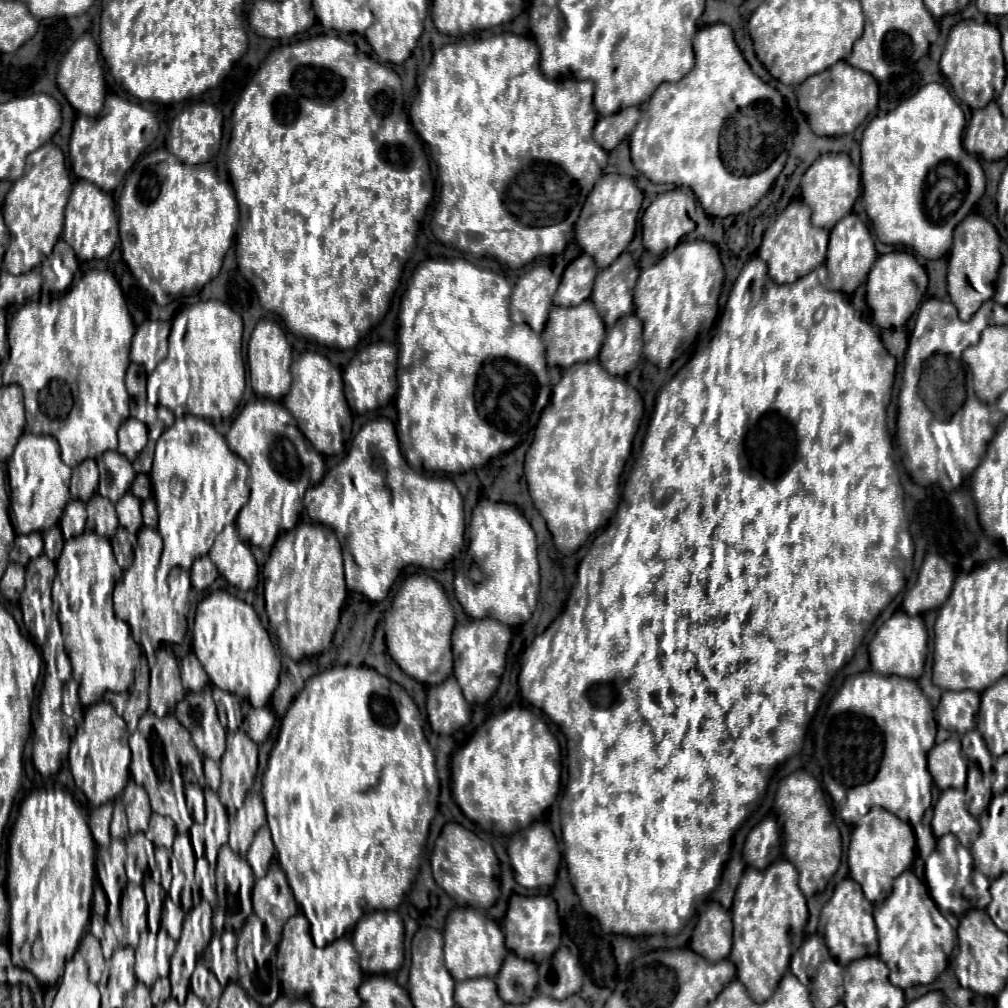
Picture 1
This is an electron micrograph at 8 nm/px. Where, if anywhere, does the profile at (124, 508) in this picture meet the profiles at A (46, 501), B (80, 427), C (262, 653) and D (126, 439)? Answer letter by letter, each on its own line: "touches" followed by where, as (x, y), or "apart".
A: apart
B: apart
C: apart
D: apart

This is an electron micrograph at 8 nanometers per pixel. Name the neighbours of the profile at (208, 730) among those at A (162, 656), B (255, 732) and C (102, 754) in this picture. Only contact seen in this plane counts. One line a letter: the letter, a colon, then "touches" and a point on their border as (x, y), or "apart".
A: touches (178, 701)
B: apart
C: apart

